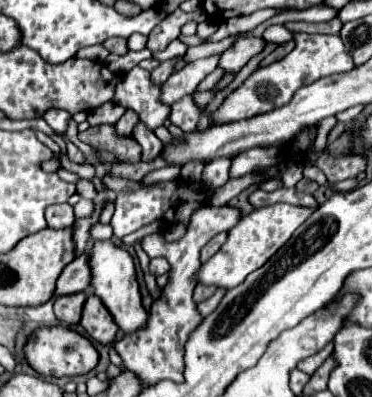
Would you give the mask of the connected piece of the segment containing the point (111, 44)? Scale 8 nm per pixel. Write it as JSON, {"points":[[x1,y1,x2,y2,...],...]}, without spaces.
{"points":[[120,36,118,38,108,38,106,42,102,42,102,46,114,54,126,54,128,52,128,46,126,46,126,40,122,40]]}

